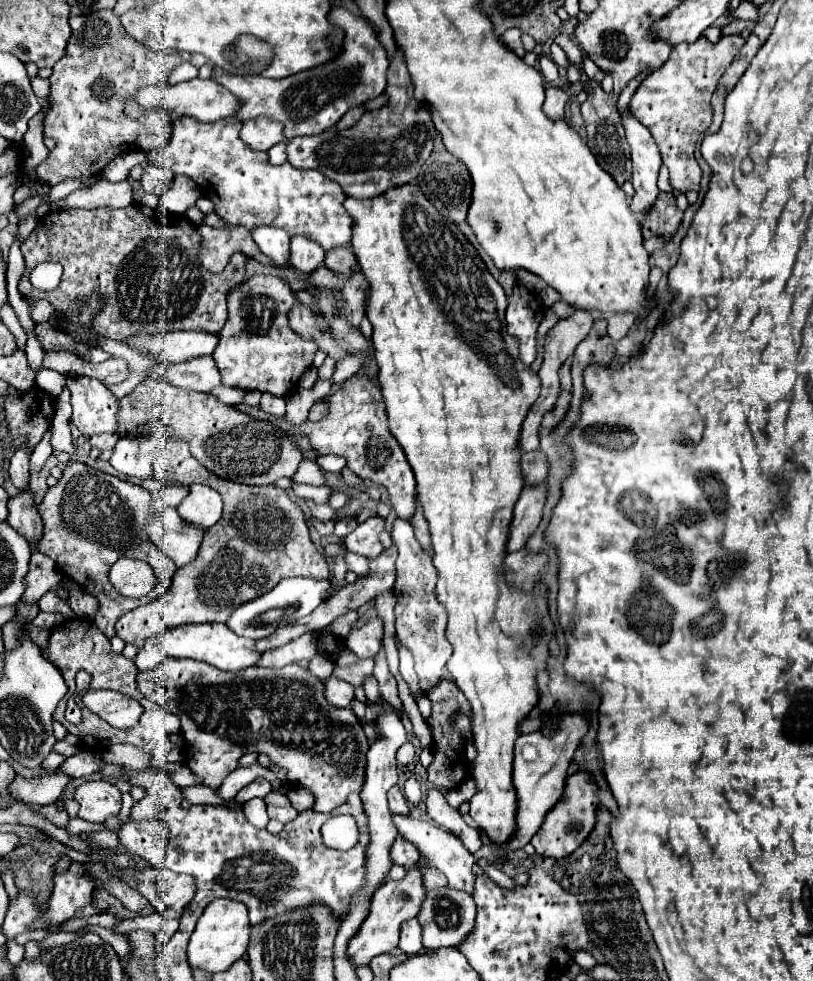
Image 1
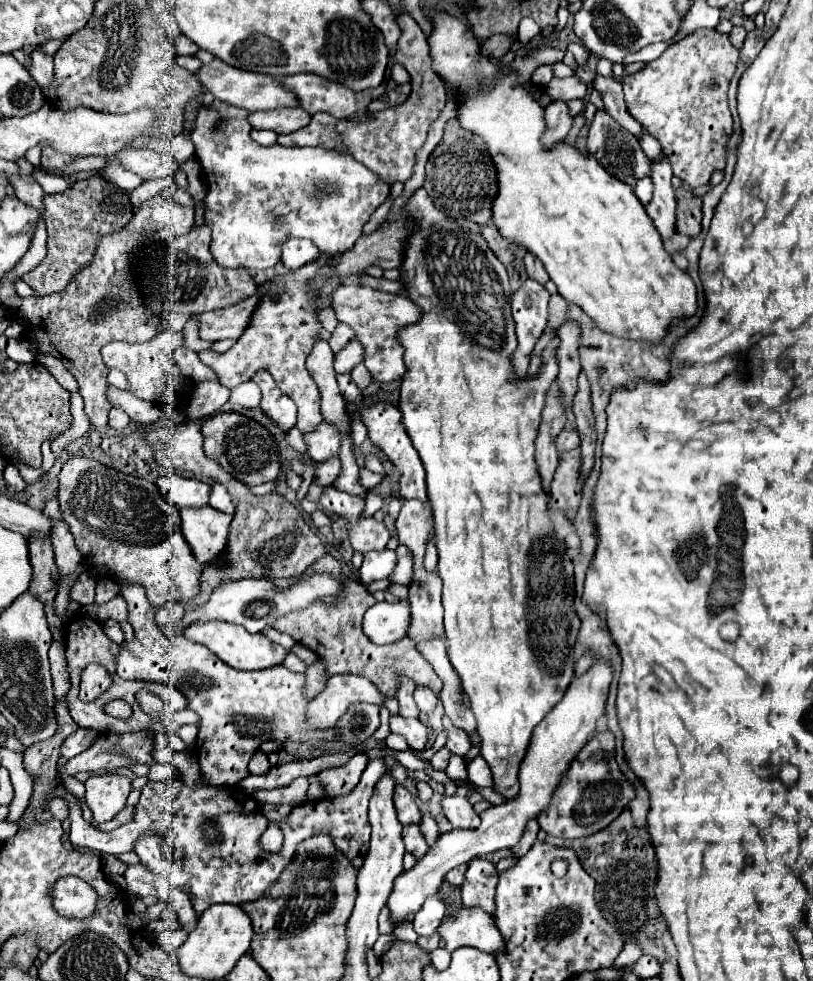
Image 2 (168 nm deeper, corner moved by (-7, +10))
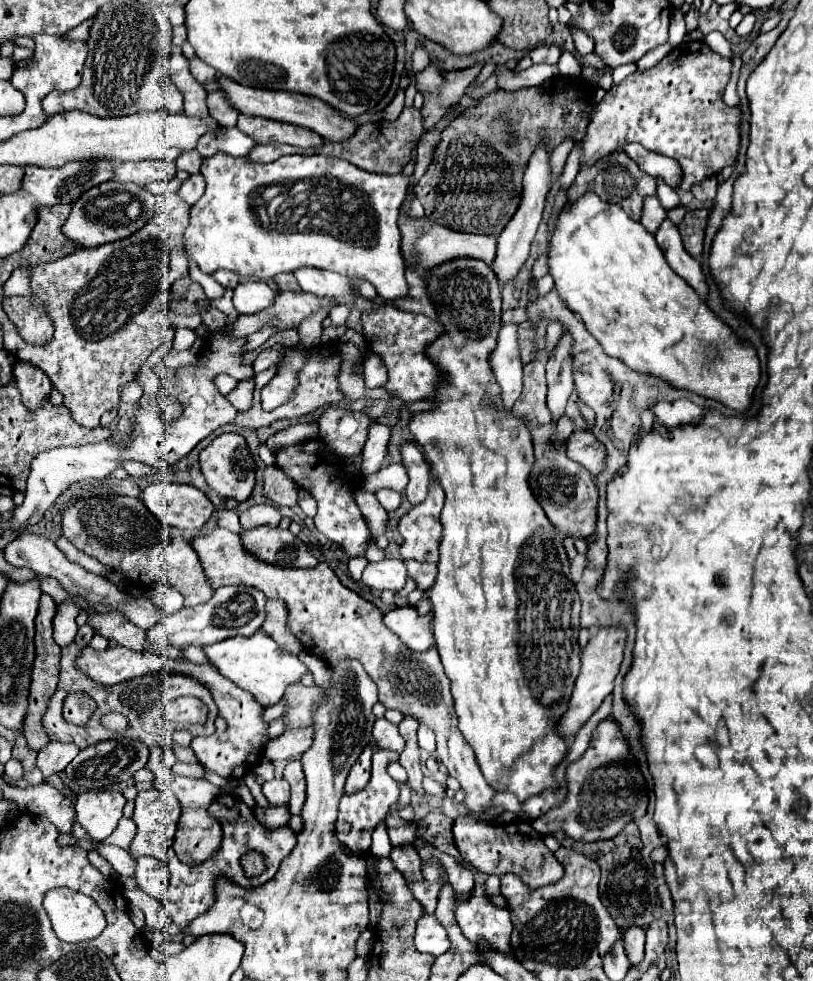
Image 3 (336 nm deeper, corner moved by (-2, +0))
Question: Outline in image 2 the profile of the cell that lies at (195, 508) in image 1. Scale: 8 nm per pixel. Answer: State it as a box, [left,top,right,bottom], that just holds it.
[209,482,235,514]

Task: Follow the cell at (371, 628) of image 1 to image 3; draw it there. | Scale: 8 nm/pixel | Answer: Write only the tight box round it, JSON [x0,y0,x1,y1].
[384,606,434,652]

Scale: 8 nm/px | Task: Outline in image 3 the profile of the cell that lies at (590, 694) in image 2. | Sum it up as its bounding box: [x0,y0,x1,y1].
[558,626,626,740]

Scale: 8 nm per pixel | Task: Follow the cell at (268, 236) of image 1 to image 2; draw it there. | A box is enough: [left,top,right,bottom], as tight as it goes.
[281,238,319,270]

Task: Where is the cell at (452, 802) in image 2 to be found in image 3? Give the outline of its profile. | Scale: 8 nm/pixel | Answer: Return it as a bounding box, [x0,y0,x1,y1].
[454,816,564,888]

